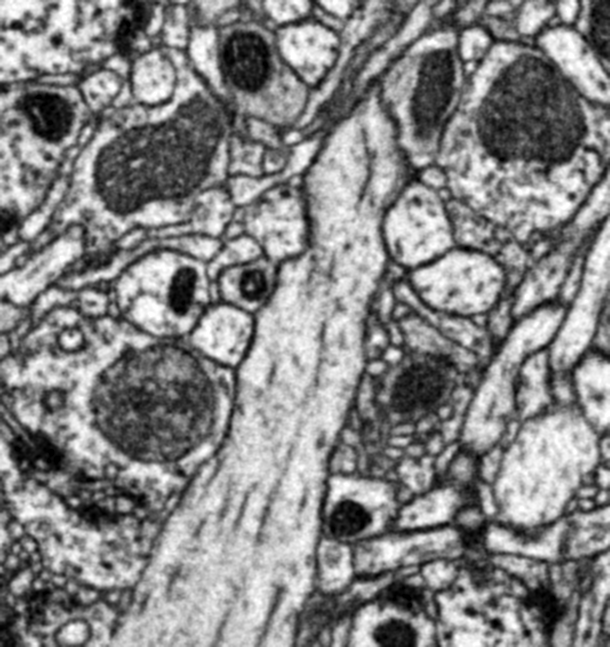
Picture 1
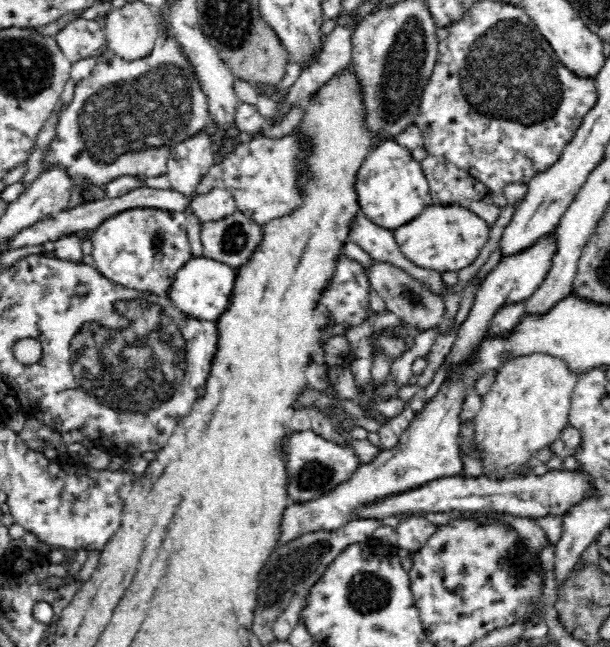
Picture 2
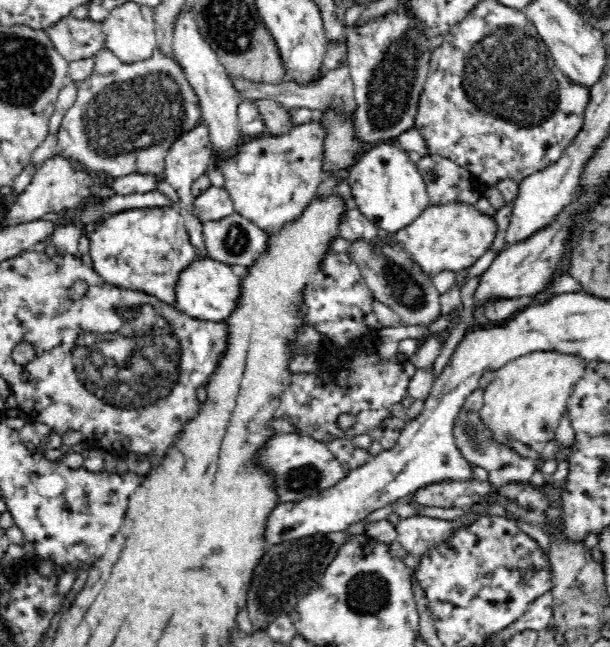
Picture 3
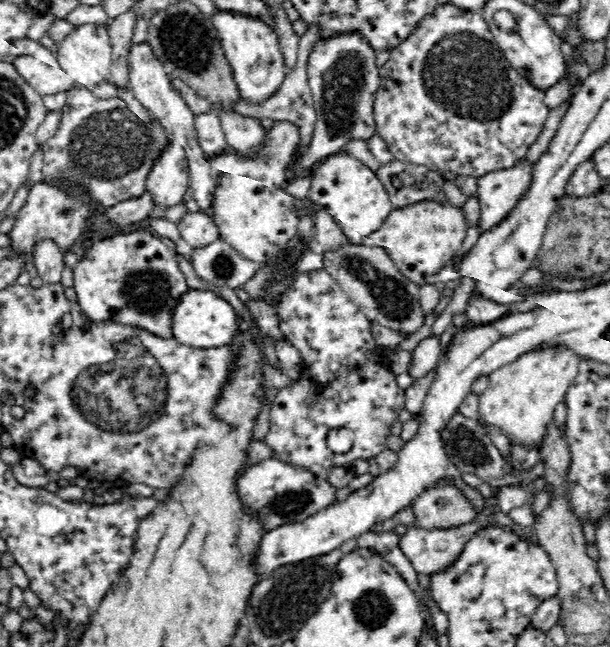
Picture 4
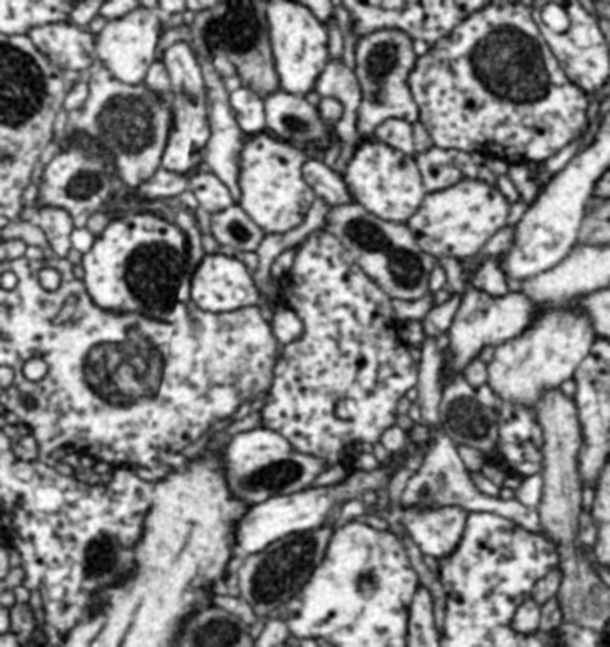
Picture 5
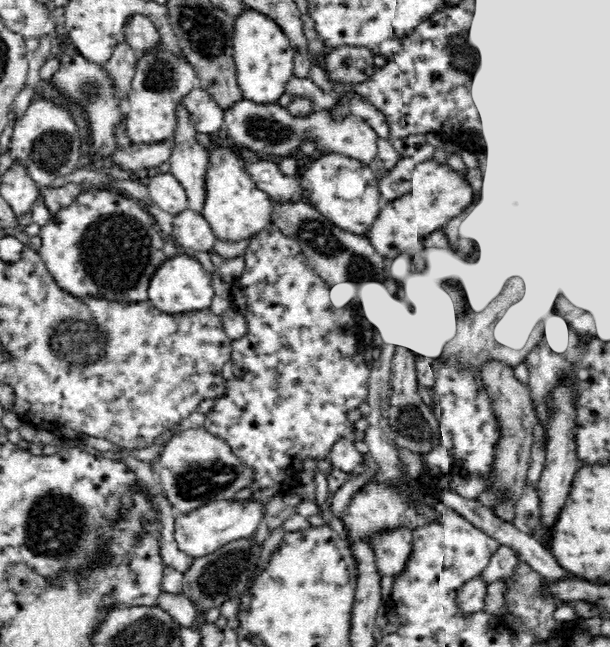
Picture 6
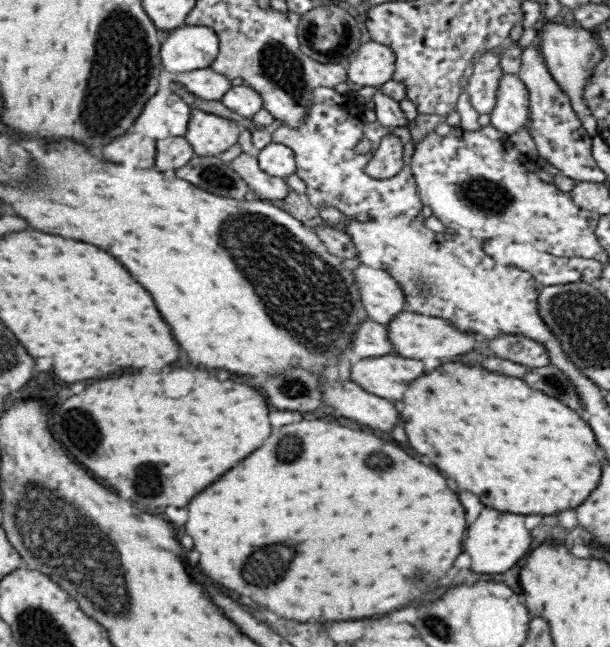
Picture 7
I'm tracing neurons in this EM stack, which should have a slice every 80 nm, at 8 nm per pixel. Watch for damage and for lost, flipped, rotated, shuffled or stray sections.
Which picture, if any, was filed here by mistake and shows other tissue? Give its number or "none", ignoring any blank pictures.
7

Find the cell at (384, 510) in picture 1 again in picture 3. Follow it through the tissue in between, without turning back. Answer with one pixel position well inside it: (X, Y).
(304, 467)

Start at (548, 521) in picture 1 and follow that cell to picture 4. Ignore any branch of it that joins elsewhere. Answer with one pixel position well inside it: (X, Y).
(521, 400)

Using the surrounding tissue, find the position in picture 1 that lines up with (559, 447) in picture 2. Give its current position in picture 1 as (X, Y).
(584, 488)

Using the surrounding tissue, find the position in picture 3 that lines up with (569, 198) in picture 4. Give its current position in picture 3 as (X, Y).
(604, 204)

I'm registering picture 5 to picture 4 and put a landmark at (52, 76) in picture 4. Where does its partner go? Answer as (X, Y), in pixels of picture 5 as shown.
(76, 53)

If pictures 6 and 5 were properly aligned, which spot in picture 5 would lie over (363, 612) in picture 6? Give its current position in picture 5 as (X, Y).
(420, 604)

